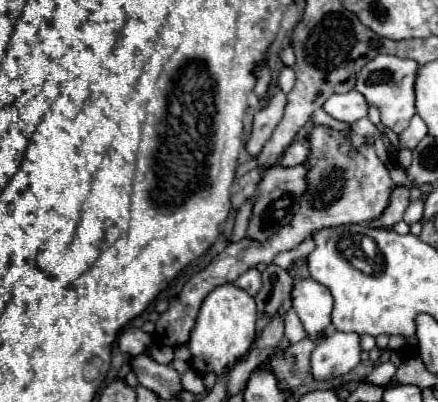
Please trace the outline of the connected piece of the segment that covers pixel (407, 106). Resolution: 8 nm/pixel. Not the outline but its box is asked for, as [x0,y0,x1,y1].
[355,55,419,135]

